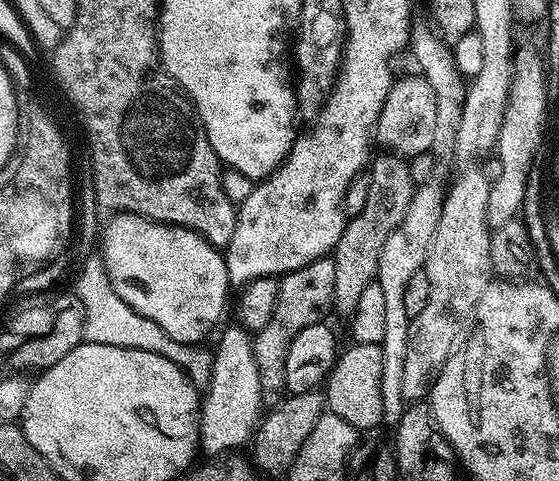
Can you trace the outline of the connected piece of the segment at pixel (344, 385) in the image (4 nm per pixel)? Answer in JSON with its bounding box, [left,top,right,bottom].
[325,342,383,433]

